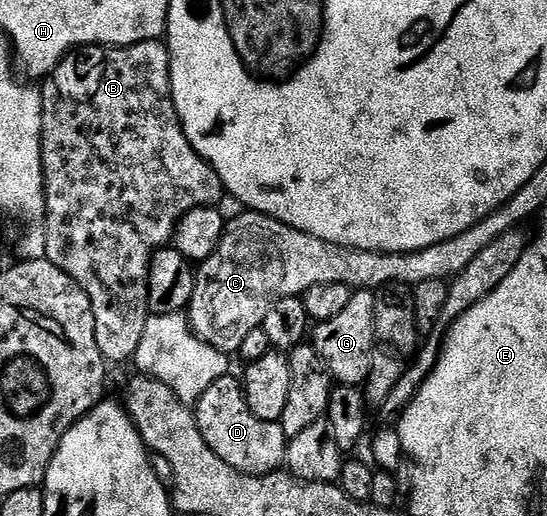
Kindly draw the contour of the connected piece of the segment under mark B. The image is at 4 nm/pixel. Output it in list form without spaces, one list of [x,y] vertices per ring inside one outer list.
[[[162,39],[146,40],[140,44],[129,44],[126,48],[117,48],[114,46],[84,46],[74,49],[63,57],[63,61],[55,67],[54,72],[49,77],[51,89],[46,89],[43,98],[43,177],[45,178],[45,194],[47,195],[47,254],[46,259],[51,260],[58,268],[65,270],[65,274],[69,274],[69,278],[73,278],[73,282],[77,282],[77,286],[81,286],[81,290],[85,290],[85,294],[91,303],[91,309],[95,315],[95,333],[97,334],[97,350],[101,350],[103,359],[112,365],[123,364],[134,361],[137,346],[141,346],[141,334],[145,334],[145,326],[149,319],[147,310],[147,271],[151,265],[151,255],[158,252],[159,249],[168,247],[172,243],[175,228],[179,225],[179,220],[189,210],[194,208],[206,208],[208,206],[218,205],[219,199],[224,196],[225,189],[223,183],[219,181],[219,175],[210,168],[203,160],[200,160],[197,153],[193,150],[193,146],[187,140],[187,136],[183,132],[183,123],[179,120],[179,115],[175,109],[175,103],[171,97],[171,55],[167,52],[166,43]]]

